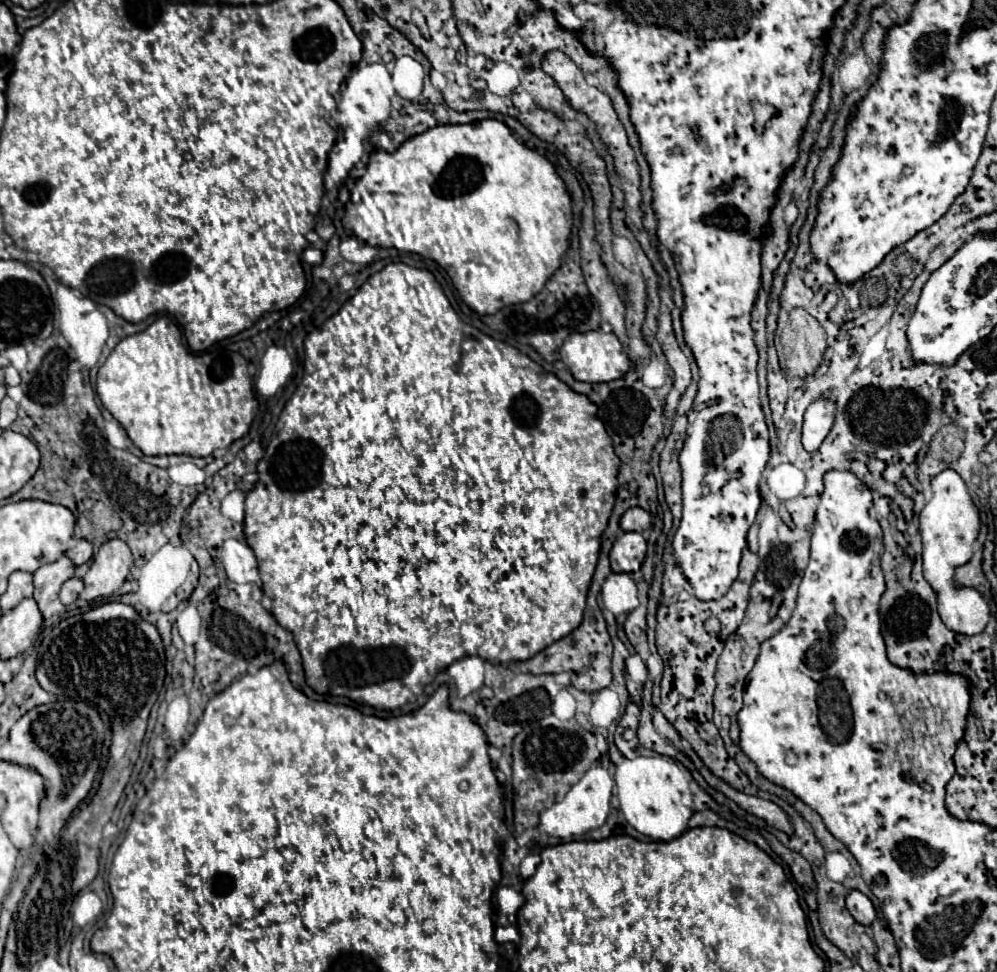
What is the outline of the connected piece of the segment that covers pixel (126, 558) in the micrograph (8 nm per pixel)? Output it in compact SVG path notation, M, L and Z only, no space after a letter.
M119 538L107 540L93 558L89 572L83 576L85 588L79 594L79 598L81 600L95 600L101 596L109 598L123 586L131 566L133 556L129 546Z

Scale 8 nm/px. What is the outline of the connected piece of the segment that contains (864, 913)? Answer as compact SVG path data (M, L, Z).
M851 890L847 894L847 910L863 926L869 926L875 920L875 908L873 908L871 900L865 894L861 894L859 890Z

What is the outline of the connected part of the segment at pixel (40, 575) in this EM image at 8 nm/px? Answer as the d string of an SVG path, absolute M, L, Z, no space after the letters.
M67 556L59 558L53 564L45 564L37 572L33 572L33 586L35 586L33 598L39 610L43 610L49 602L53 602L59 596L61 584L73 578L73 574L75 574L75 566L73 562L69 562Z

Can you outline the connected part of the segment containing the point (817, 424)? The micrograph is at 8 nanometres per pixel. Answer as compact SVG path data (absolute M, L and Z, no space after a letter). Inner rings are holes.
M821 396L809 408L803 416L803 448L807 452L817 450L817 445L822 443L833 427L835 418L835 402Z

